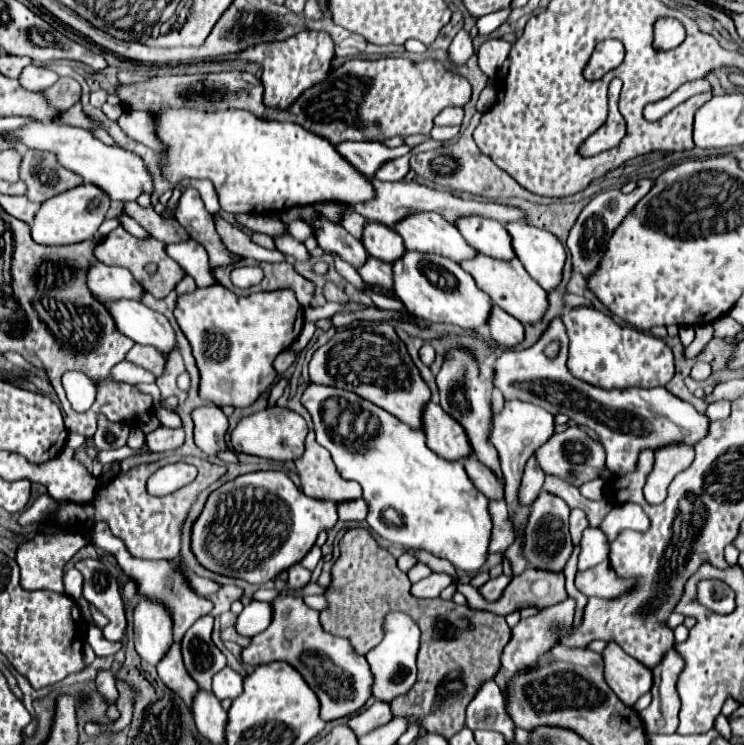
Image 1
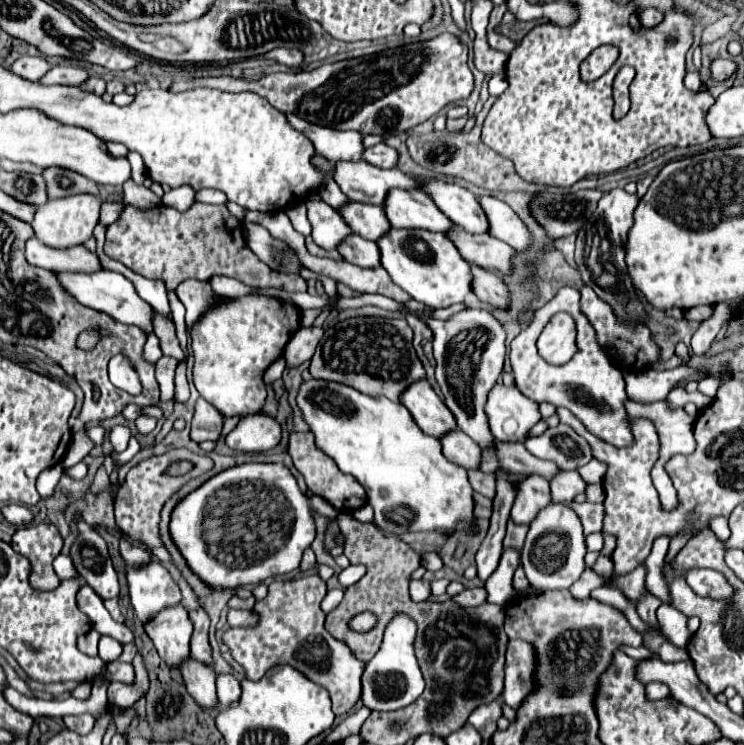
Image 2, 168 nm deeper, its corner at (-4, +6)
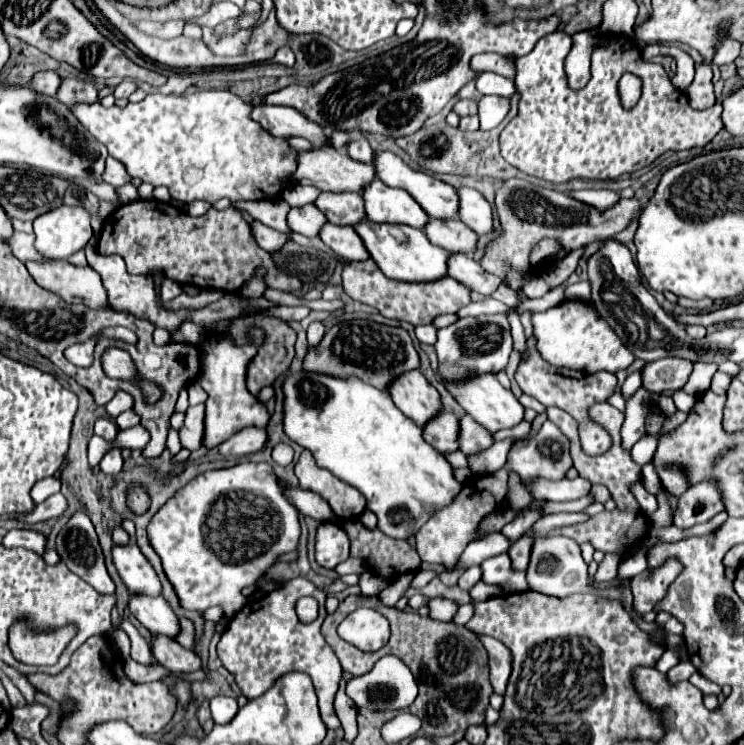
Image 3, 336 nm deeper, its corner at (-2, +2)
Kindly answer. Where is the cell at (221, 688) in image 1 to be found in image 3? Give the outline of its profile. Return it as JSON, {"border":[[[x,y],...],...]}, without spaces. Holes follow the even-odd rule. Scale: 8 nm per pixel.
{"border":[[[217,696],[211,700],[211,714],[215,724],[225,724],[237,714],[237,702],[231,696]]]}

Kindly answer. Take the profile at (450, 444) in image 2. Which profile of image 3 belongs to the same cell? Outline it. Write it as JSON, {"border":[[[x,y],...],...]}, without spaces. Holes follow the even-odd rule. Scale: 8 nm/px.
{"border":[[[443,410],[423,428],[423,438],[443,456],[449,452],[457,452],[459,450],[459,418]]]}

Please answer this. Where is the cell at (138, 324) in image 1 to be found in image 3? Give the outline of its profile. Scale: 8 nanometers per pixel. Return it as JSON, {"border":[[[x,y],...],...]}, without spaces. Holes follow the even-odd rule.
{"border":[[[51,260],[51,262],[43,262],[43,264],[35,264],[35,262],[27,262],[25,264],[29,274],[35,278],[35,282],[49,290],[49,292],[55,292],[57,296],[61,296],[67,304],[83,304],[91,310],[101,310],[101,308],[109,308],[109,296],[105,294],[105,286],[101,282],[101,276],[85,266],[85,268],[79,268],[79,266],[73,266],[65,260]]]}

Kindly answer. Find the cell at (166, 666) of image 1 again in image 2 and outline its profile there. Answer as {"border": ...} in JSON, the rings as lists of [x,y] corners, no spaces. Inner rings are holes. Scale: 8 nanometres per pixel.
{"border":[[[181,604],[155,612],[149,622],[145,622],[145,632],[159,650],[159,656],[165,662],[171,662],[171,666],[177,668],[179,662],[189,656],[193,624]]]}

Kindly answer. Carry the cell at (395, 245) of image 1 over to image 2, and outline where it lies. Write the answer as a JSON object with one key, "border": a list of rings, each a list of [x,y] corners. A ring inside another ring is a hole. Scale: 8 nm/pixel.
{"border":[[[347,200],[341,208],[337,208],[337,212],[347,222],[347,226],[351,228],[353,234],[359,234],[373,242],[375,242],[375,238],[379,238],[379,234],[383,234],[391,228],[381,206]]]}

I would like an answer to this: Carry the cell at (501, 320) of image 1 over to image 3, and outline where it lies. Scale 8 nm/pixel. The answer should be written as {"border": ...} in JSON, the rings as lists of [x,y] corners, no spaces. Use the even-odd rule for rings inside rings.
{"border":[[[451,254],[449,258],[449,274],[463,286],[469,286],[471,292],[479,292],[483,296],[491,296],[493,290],[501,284],[501,280],[489,272],[485,272],[471,256],[467,254]]]}

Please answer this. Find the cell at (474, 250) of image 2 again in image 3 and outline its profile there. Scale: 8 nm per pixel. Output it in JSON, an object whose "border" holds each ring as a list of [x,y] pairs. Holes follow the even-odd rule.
{"border":[[[431,218],[425,226],[427,238],[439,246],[445,248],[451,254],[473,254],[477,250],[477,234],[469,230],[459,218],[453,220],[435,220]]]}

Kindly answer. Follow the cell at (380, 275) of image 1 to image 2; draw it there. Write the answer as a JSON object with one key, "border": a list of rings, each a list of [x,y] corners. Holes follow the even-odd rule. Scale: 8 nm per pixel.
{"border":[[[349,234],[339,246],[337,252],[351,264],[359,268],[375,268],[379,266],[379,248],[375,242],[369,242],[357,234]]]}

